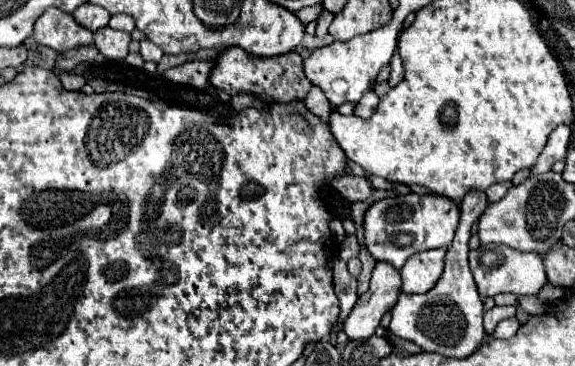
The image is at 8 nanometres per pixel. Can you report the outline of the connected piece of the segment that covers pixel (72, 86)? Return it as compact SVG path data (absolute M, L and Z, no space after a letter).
M62 73L60 81L68 91L80 91L84 87L84 83L86 83L86 79L82 75L78 75L78 73Z

